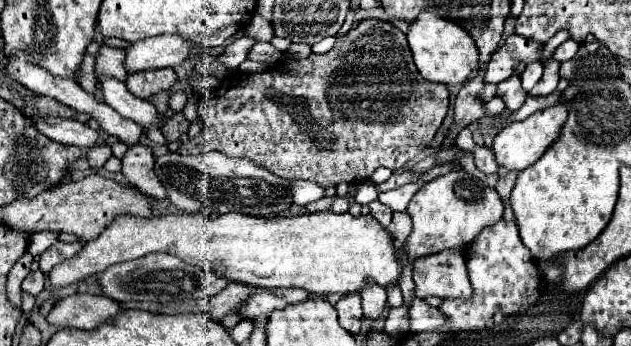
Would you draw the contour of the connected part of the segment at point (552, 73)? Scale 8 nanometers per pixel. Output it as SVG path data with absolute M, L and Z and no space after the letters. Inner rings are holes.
M547 58L543 66L545 66L545 72L543 72L541 80L535 84L535 88L529 92L531 96L547 96L547 94L551 94L551 92L557 88L557 84L559 84L559 64L557 64L555 60Z

